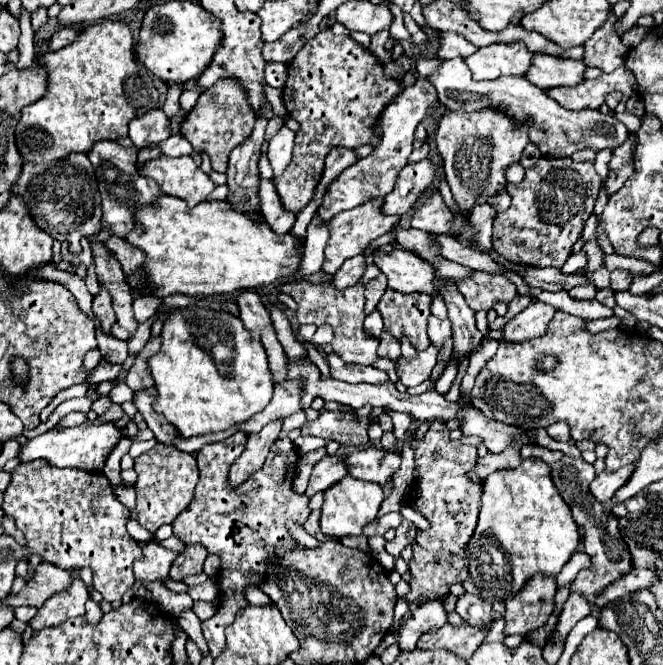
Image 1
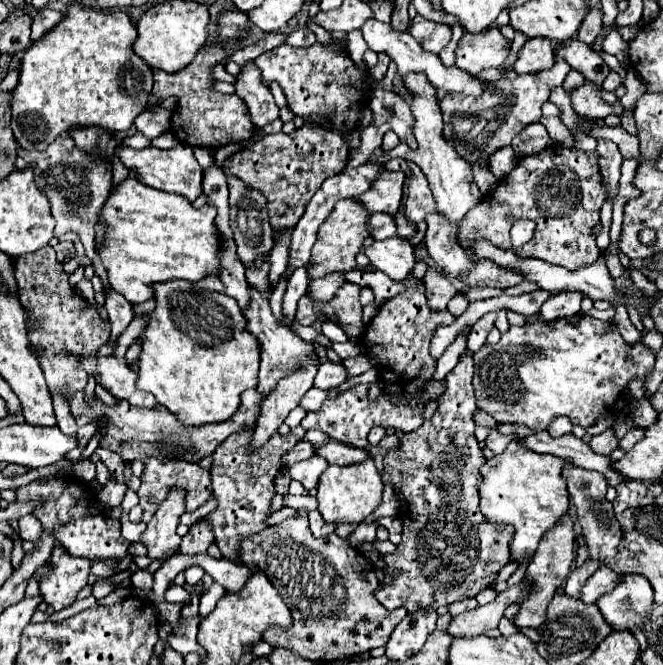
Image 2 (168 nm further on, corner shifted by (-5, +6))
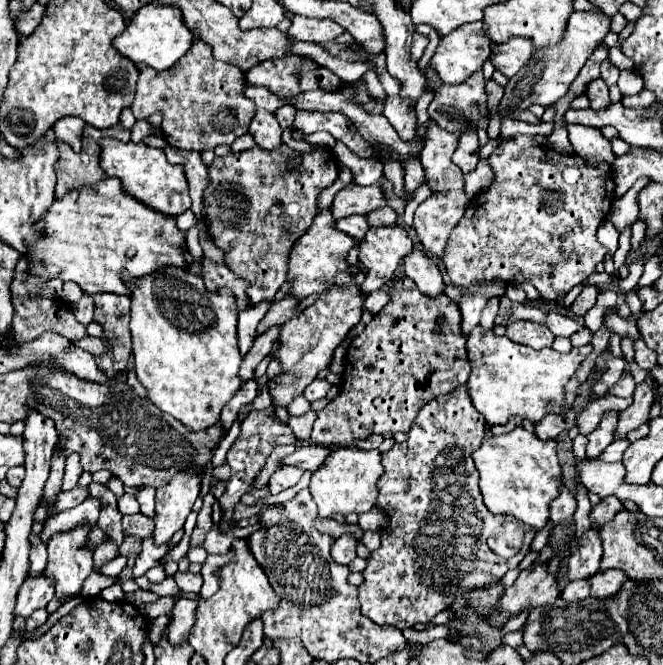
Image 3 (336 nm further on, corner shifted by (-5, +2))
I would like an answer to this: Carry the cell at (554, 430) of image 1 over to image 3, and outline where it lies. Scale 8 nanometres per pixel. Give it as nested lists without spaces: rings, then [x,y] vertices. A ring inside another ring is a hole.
[[[548,416],[548,418],[544,418],[542,424],[536,426],[536,436],[542,438],[542,440],[550,440],[550,438],[558,438],[564,430],[566,430],[564,418]]]

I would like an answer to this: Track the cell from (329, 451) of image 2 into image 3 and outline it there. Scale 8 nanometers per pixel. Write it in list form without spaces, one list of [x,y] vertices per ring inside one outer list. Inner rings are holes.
[[[304,444],[300,446],[294,454],[286,456],[282,464],[292,464],[292,466],[300,466],[304,470],[316,472],[318,468],[324,466],[326,458],[330,456],[330,448],[328,446],[320,446],[320,444]]]

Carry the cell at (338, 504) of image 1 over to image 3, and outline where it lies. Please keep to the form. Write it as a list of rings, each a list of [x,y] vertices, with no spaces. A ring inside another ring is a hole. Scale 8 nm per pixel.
[[[356,446],[336,448],[332,452],[332,458],[328,458],[326,466],[316,470],[310,480],[310,494],[318,504],[318,516],[330,518],[332,514],[346,516],[352,512],[356,514],[368,512],[372,506],[376,506],[376,498],[378,498],[376,482],[380,474],[382,474],[382,464],[378,450],[362,450]]]

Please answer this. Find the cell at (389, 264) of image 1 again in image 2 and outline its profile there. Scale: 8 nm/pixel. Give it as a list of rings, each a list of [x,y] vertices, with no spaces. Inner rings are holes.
[[[386,238],[380,242],[372,242],[364,254],[368,256],[370,264],[376,270],[382,270],[384,274],[388,274],[392,280],[404,280],[412,266],[416,264],[414,260],[414,248],[410,244],[410,240],[406,238]]]

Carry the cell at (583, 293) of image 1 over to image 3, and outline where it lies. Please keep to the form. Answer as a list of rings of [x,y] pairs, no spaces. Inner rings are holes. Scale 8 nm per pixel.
[[[586,286],[586,288],[582,290],[582,294],[574,300],[574,304],[570,306],[570,310],[572,310],[576,316],[584,316],[584,314],[596,304],[596,296],[598,296],[596,286]]]

